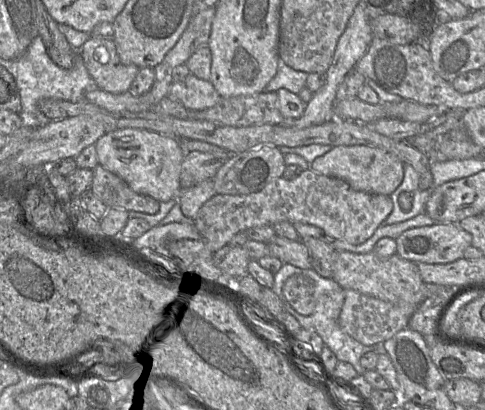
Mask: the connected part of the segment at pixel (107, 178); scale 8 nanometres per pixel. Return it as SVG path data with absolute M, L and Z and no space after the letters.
M100 164L93 169L90 190L109 208L147 214L156 214L160 209L159 201L134 192L124 180L104 169Z

